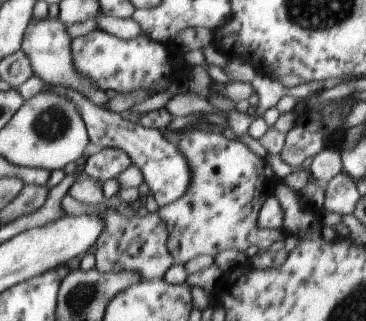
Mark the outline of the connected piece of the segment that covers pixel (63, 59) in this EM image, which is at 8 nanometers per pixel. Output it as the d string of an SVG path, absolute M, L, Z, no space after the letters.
M47 16L42 21L31 23L26 30L22 49L30 58L33 73L41 81L46 82L48 86L62 84L66 87L71 87L92 99L96 105L102 107L102 103L110 98L106 96L105 91L99 90L92 80L82 77L81 73L77 72L76 65L73 64L73 40L70 40L70 36L66 34L65 25L59 20L58 16L56 18Z

